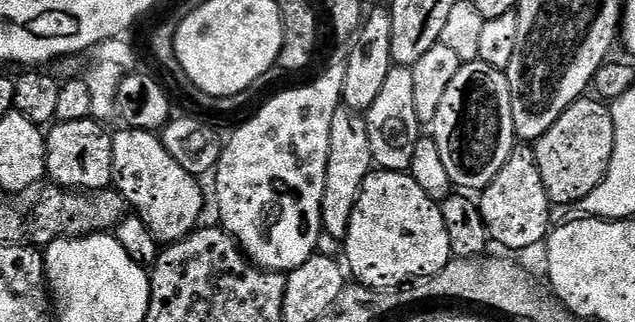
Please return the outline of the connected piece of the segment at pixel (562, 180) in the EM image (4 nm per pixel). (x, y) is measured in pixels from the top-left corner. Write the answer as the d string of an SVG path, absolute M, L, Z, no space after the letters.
M582 97L577 103L568 106L566 113L562 113L562 117L558 117L558 121L554 121L554 125L550 125L550 129L546 129L546 133L535 140L534 146L538 173L542 173L542 185L548 194L549 204L571 208L573 203L580 203L590 193L594 193L594 189L598 189L598 185L610 169L610 161L614 153L612 112L595 97Z

